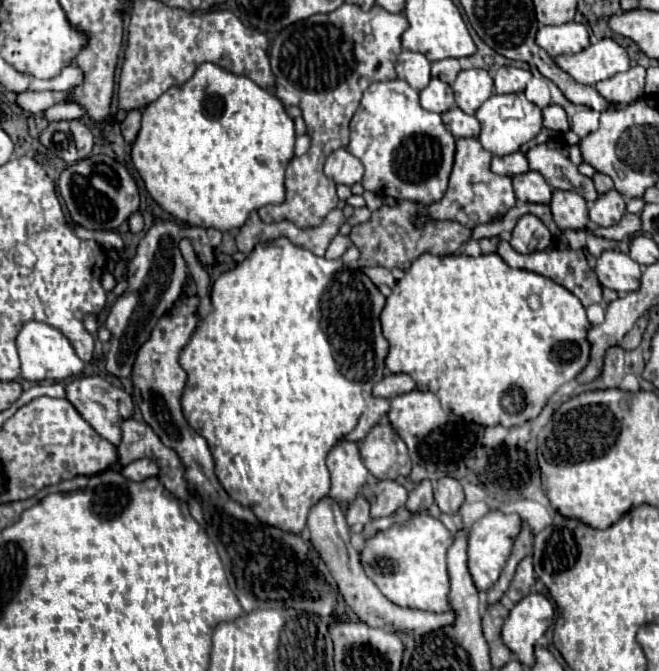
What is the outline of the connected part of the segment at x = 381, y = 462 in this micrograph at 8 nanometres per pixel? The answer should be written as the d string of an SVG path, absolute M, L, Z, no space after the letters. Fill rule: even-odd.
M374 425L360 441L360 457L376 479L398 479L410 473L410 457L404 441L390 425Z

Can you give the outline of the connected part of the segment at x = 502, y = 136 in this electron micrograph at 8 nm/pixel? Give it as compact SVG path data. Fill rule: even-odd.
M508 93L508 95L492 95L482 107L476 111L476 119L482 125L480 143L492 155L508 155L520 149L526 141L534 139L542 129L542 111L530 103L524 93Z

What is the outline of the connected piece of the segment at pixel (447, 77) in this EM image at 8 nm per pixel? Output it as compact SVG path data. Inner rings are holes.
M442 59L442 61L432 63L432 77L438 77L440 81L444 81L448 85L454 83L458 73L460 73L458 59Z

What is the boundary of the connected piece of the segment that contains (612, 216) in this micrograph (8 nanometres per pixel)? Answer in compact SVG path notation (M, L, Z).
M612 189L604 195L600 195L592 205L590 205L590 219L600 225L600 227L610 227L610 225L616 225L622 215L624 215L624 209L626 207L626 201L624 197Z

